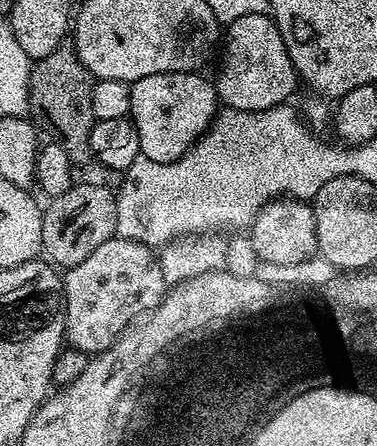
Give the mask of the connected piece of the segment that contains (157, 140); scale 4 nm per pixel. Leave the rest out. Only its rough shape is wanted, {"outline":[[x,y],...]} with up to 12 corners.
{"outline":[[199,72],[131,82],[130,119],[154,163],[185,157],[218,112]]}

